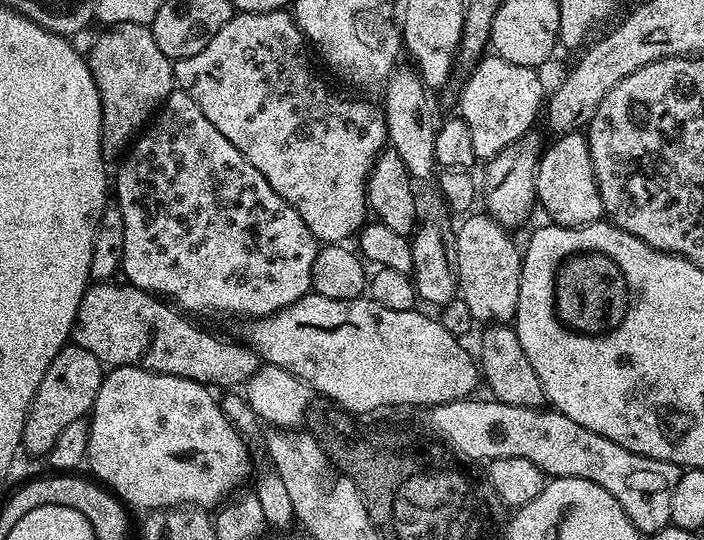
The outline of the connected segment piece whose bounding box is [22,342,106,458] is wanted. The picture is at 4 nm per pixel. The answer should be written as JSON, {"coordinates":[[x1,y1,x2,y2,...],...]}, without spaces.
{"coordinates":[[73,342,65,346,54,358,54,362,50,362,34,394,34,402,30,406,24,427,23,451,28,451,32,456,47,457,54,442,58,442,62,430,66,430,70,422,83,420,91,413,105,375,101,362,90,351]]}

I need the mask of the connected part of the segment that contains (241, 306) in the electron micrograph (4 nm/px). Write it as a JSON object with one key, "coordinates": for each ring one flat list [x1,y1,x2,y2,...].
{"coordinates":[[173,90,147,132,148,136,141,135,131,145,130,151,119,165,120,173,117,176,115,173,114,176,114,200,122,210,122,222,126,222,122,276,127,283,171,302,185,314,201,312,204,316,211,312,221,312,224,316,248,316,247,318,269,316,312,292,312,270,318,241,314,234,310,234,310,226,306,226,306,222,302,222,302,214,298,214,298,210,294,210,294,206,290,206,290,202,286,202,282,194,278,194,278,190,274,190,274,186,270,186,270,182,266,182,266,178,262,178,262,174,258,174,258,170,250,166,250,162,233,146,230,138,226,138,226,134,222,134,222,130,218,130,218,126,214,126,214,122,210,122,206,114,202,114,198,102,194,102,188,92]]}

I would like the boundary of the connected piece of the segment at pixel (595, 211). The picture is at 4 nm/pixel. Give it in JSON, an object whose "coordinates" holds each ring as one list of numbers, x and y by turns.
{"coordinates":[[583,131,566,132,555,137,552,145,543,149,540,164,536,167,536,198,539,207,544,207,547,219,553,224,561,224,563,228,581,228,584,224,595,224,604,216,602,198,598,194,598,186,594,178,594,170,590,162,588,138]]}

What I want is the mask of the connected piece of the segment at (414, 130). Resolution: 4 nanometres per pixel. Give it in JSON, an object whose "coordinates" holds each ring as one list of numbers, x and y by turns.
{"coordinates":[[397,67,388,77,388,83,382,89,382,95,384,95,382,111,388,131,388,144,396,151,398,158,402,158,409,177,419,182,419,180,430,179,432,171,437,171,438,168,434,154,438,116,432,113,432,104,428,101,429,93,424,83,420,81,419,72,415,67,407,67]]}

